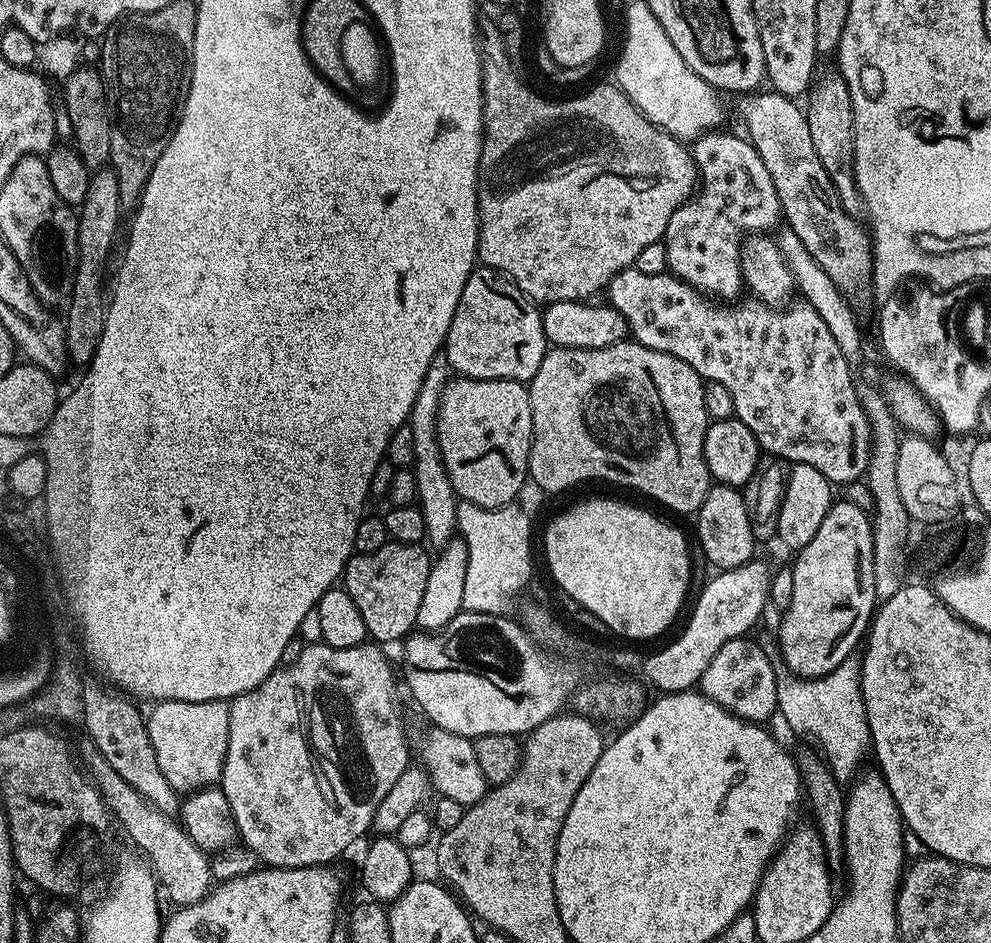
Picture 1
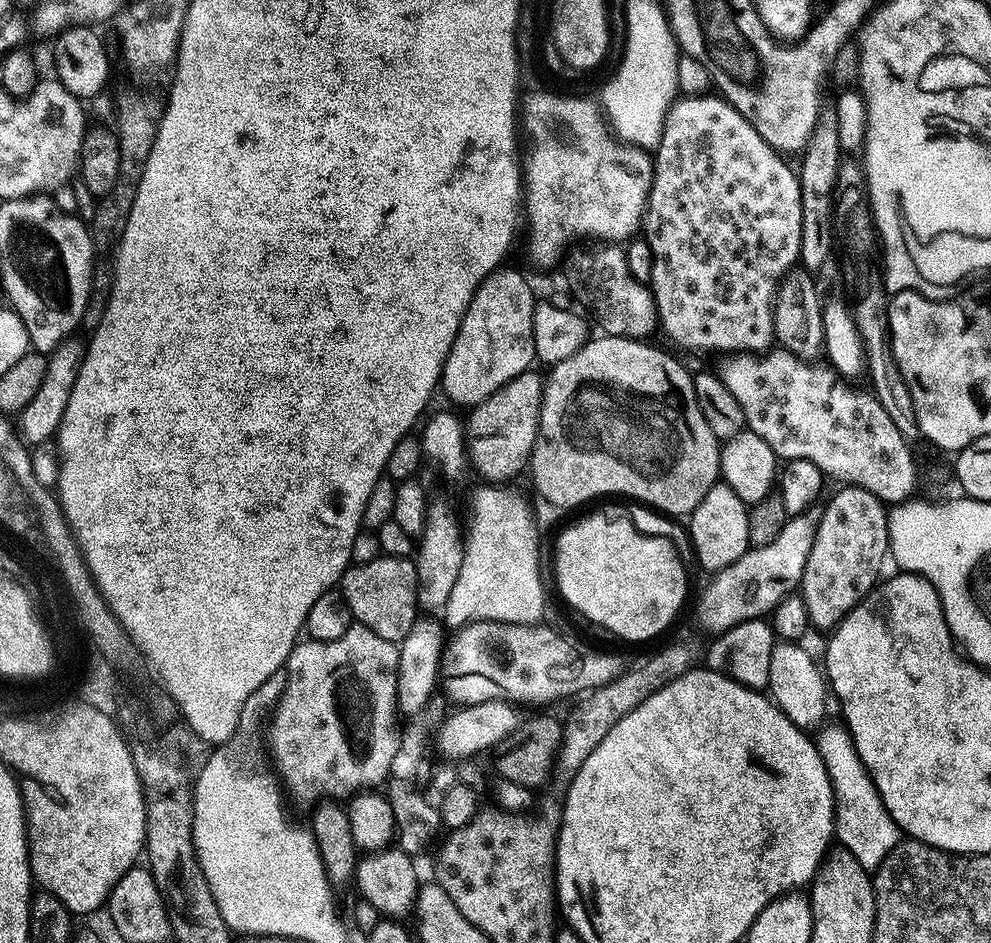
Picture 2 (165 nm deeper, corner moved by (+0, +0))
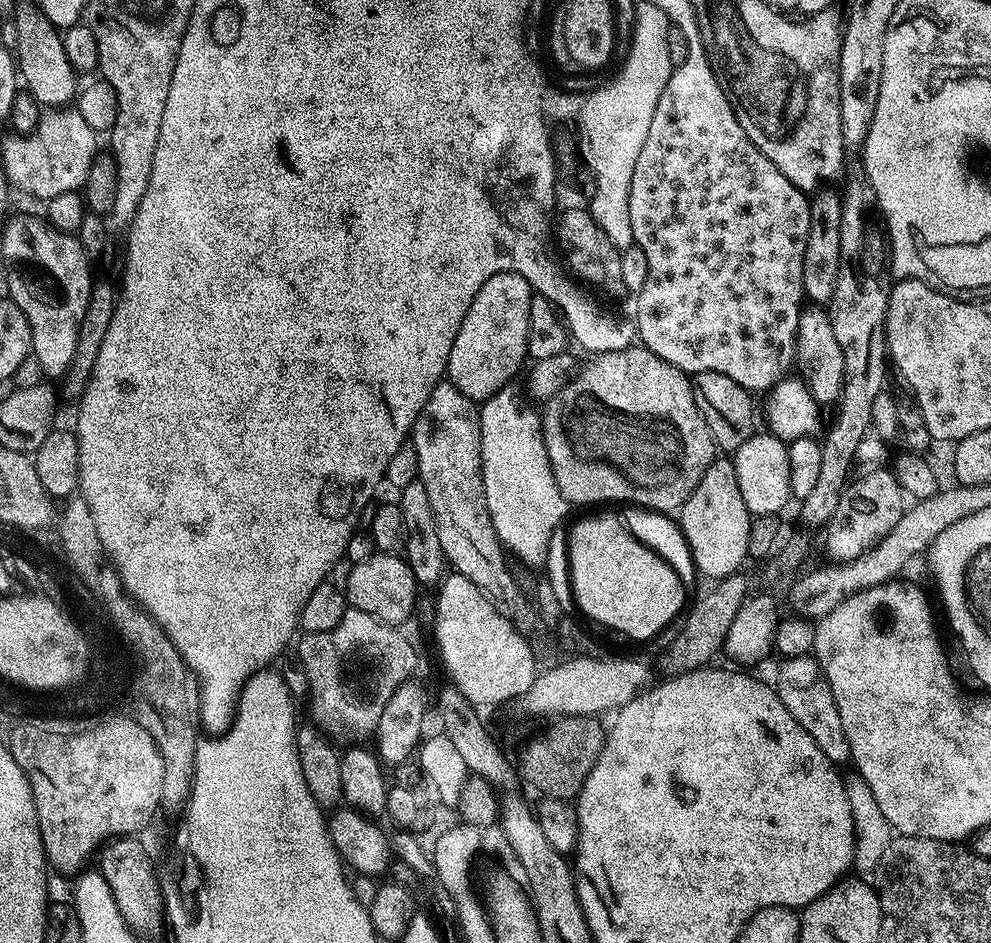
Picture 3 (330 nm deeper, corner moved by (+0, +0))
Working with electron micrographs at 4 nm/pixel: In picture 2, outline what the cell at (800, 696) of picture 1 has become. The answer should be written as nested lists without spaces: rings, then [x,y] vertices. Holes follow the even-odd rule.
[[[828,724],[817,734],[816,748],[831,780],[835,799],[834,832],[837,841],[850,850],[862,868],[876,871],[900,841],[900,831],[892,815],[881,802],[880,792],[857,753],[853,738],[845,725]]]

